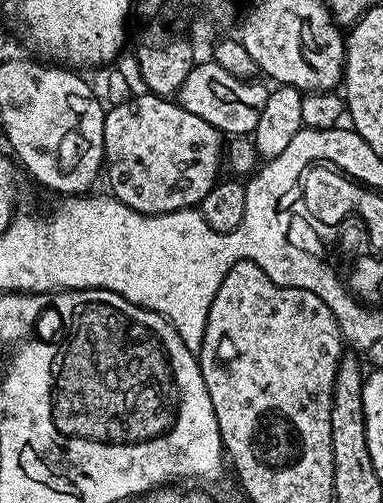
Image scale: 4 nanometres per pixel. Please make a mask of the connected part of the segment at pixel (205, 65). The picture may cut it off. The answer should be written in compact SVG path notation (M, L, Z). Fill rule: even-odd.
M213 60L199 61L188 72L181 88L176 93L178 105L188 112L196 112L200 120L208 120L216 129L226 136L250 136L256 128L256 120L260 120L260 112L264 112L264 100L267 87L262 87L258 80L247 80L232 76L220 64Z

